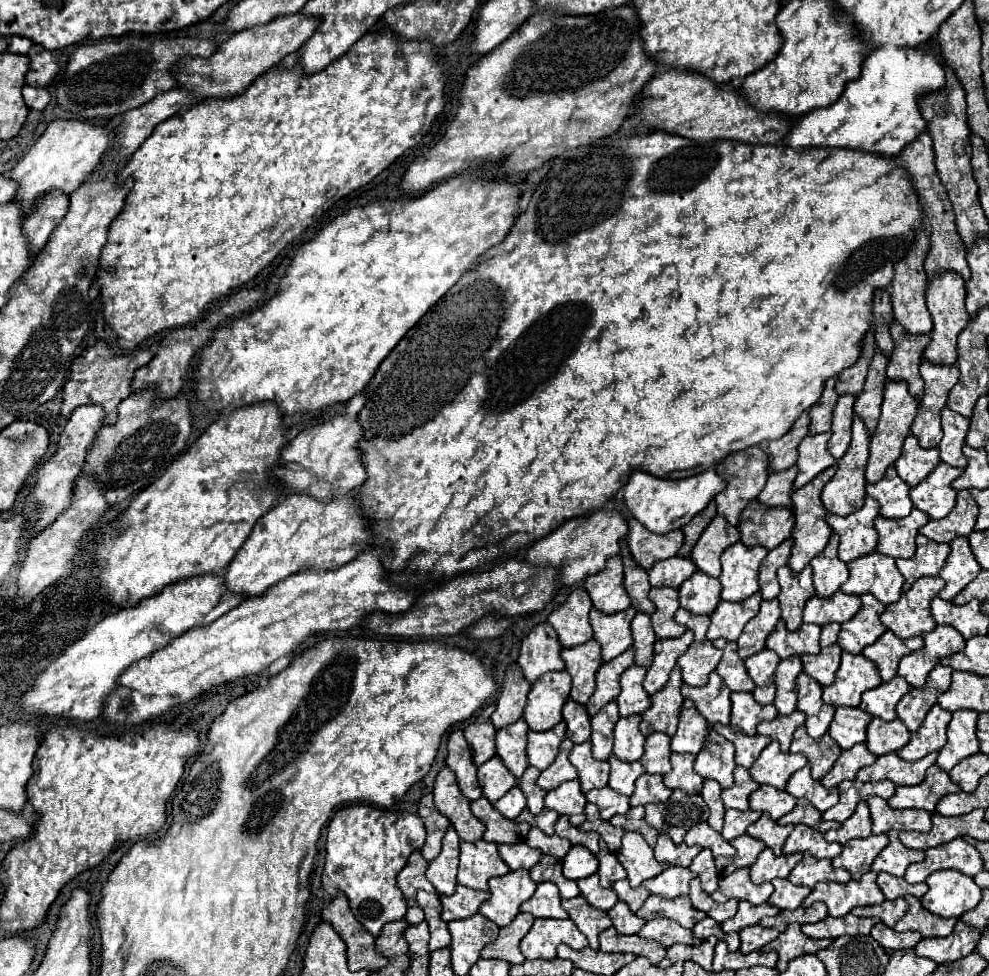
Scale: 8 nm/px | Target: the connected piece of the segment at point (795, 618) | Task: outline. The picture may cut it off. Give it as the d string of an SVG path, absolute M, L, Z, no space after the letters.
M780 567L778 581L782 587L782 591L778 595L782 619L784 619L788 631L796 631L802 625L804 603L814 595L812 569L804 567L800 573L792 573L788 567Z

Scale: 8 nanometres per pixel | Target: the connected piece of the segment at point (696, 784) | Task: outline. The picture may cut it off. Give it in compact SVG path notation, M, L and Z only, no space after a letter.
M672 753L670 761L672 761L672 771L664 775L664 785L672 791L680 789L688 795L700 793L704 779L698 773L694 773L692 767L694 757L690 753Z

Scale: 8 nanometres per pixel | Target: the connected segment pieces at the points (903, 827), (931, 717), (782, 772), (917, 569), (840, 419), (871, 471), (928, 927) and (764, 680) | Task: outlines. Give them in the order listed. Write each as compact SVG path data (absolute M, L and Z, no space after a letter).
M868 797L866 799L870 807L870 817L872 817L872 833L888 833L890 829L896 831L930 831L932 829L932 813L920 811L920 809L892 809L882 797Z
M938 703L928 711L924 723L918 731L912 733L908 745L904 745L898 755L906 761L918 761L932 751L940 751L946 743L946 727L950 723L952 713L942 709Z
M772 741L760 757L750 767L750 775L760 785L772 785L776 789L784 789L786 781L792 773L802 769L806 765L806 757L798 753L782 753L778 747L778 741Z
M918 535L916 545L918 549L912 559L896 559L896 565L908 585L924 575L938 575L944 559L950 553L950 547L946 543L936 543L932 539L926 539L924 535Z
M842 395L834 407L834 419L832 419L832 437L828 441L828 451L830 455L838 461L850 443L850 427L852 427L852 419L854 419L854 405L856 397L854 395Z
M886 381L886 389L884 389L884 403L882 403L882 415L878 421L878 427L870 439L870 459L866 465L866 481L868 483L876 483L884 477L884 471L888 465L892 465L898 457L900 457L900 449L904 439L910 433L910 425L914 421L918 413L918 401L914 401L914 397L910 397L906 385L900 383L892 383Z
M906 895L904 897L908 901L908 911L906 915L896 923L896 931L918 931L924 939L926 937L948 937L956 925L956 919L942 919L930 911L926 911L920 905L920 899Z
M762 649L760 653L756 653L744 661L748 675L756 683L752 695L760 705L768 705L774 699L774 669L776 669L778 661L780 661L780 657L770 649Z

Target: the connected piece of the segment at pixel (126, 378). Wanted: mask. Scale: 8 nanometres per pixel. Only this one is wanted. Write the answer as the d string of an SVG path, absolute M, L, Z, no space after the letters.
M96 341L96 345L84 349L74 363L70 365L70 377L66 385L62 387L62 417L70 417L72 411L80 405L96 403L102 405L106 411L106 421L104 425L116 423L118 419L118 405L132 393L132 377L134 371L142 365L146 365L154 353L150 349L136 349L128 355L116 355L106 341Z

